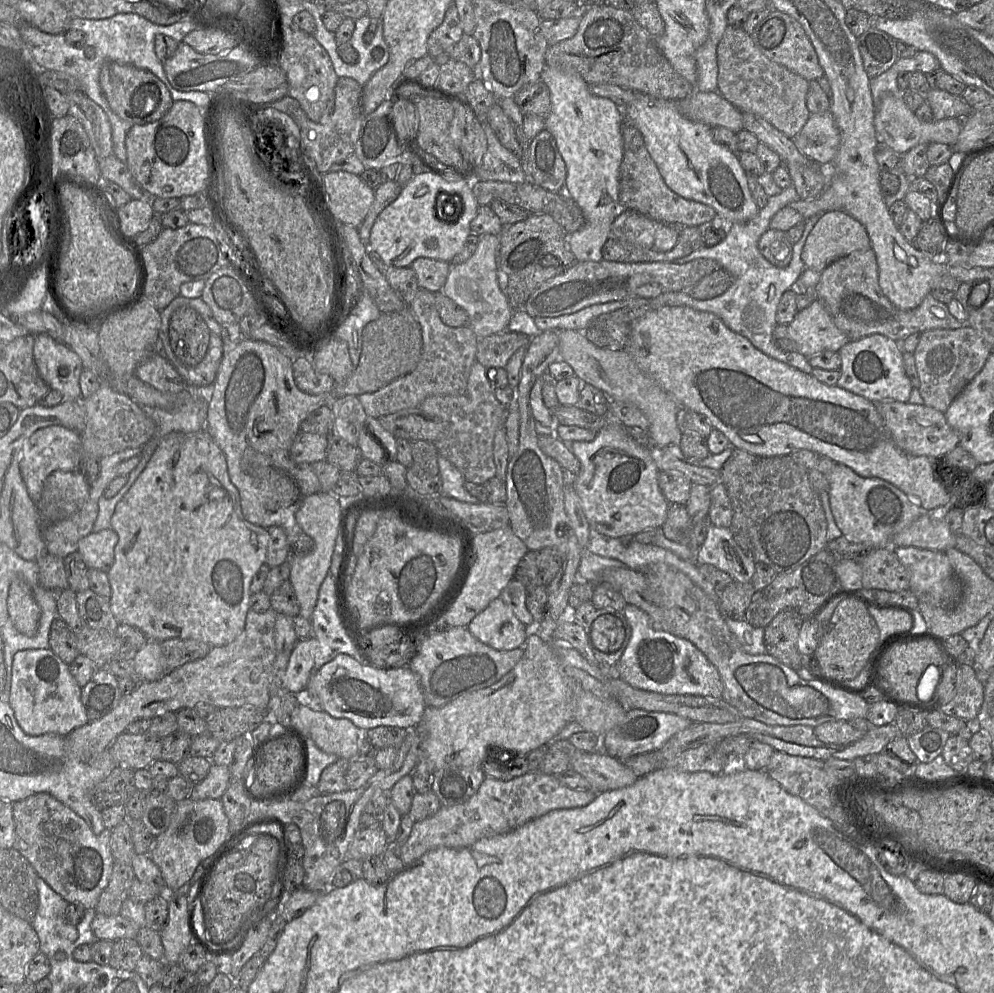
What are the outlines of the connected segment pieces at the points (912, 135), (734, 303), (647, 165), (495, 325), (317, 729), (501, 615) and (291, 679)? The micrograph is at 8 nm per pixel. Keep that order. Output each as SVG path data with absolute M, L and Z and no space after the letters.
M886 95L875 109L874 128L879 143L884 143L898 155L903 155L918 144L954 144L962 128L962 119L945 118L923 122L908 108L902 96Z
M793 184L782 189L781 193L770 196L765 207L759 209L752 219L746 222L733 223L729 225L729 231L723 241L714 246L703 245L691 254L675 260L672 263L685 264L693 260L706 258L719 263L721 269L726 270L733 278L732 285L721 295L698 300L692 298L688 292L666 292L650 299L651 308L658 309L665 306L686 306L697 311L710 312L719 317L724 324L732 331L746 337L757 349L767 356L784 362L798 370L810 374L814 369L808 362L807 357L797 351L785 352L779 349L773 338L773 330L777 326L776 311L783 293L789 290L798 280L805 265L801 254L806 239L825 212L818 212L806 219L805 228L801 238L793 244L792 259L790 263L780 268L769 262L759 251L758 242L763 233L769 229L772 217L782 208L791 202L800 199Z
M626 117L621 125L621 133L623 159L619 168L620 208L631 209L651 219L679 227L705 227L715 219L717 212L711 206L683 198L667 186L645 146L641 132Z
M485 234L478 235L480 240L475 253L464 263L451 265L450 272L441 292L459 307L464 309L469 317L468 328L470 328L478 339L489 335L507 331L507 326L514 313L506 296L501 291L497 279L497 257L499 252L499 236Z
M300 705L293 713L291 725L306 738L311 738L325 753L350 760L358 752L359 728L348 719L334 718L323 710L314 710L307 705Z
M500 597L494 599L489 605L476 615L466 629L480 642L497 651L509 651L523 648L526 638L532 628L527 628L518 620L513 611Z
M313 636L296 642L282 677L283 691L299 694L306 689L313 674L314 657L317 649L318 641Z

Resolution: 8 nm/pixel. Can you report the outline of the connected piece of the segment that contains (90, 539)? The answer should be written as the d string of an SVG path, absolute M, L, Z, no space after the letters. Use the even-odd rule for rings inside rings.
M111 528L91 532L79 540L77 551L89 569L107 573L114 562L117 541L118 535Z

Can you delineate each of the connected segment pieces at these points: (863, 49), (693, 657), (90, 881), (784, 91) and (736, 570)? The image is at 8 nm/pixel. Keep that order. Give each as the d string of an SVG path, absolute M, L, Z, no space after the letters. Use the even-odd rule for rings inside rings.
M873 26L858 37L863 66L870 78L878 77L897 61L895 41L889 34Z
M626 604L622 611L630 627L630 639L614 669L614 674L633 688L665 695L693 695L722 699L723 683L716 667L690 641L652 627L650 617L635 605Z
M47 793L29 796L12 806L15 824L13 848L29 861L38 877L68 903L80 903L86 909L95 909L101 893L108 885L114 865L110 848L111 830L106 828L100 834L95 834L80 816Z
M727 26L717 48L717 91L741 112L755 114L793 139L811 115L806 105L809 81L767 58L743 28Z
M712 524L695 555L695 563L712 565L740 583L751 582L756 565L735 542L729 528Z

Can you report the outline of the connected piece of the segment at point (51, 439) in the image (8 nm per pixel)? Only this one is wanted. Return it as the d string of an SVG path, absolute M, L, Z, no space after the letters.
M51 425L35 431L21 450L19 468L29 497L37 504L41 498L43 484L54 471L78 470L82 457L80 433L60 425Z

